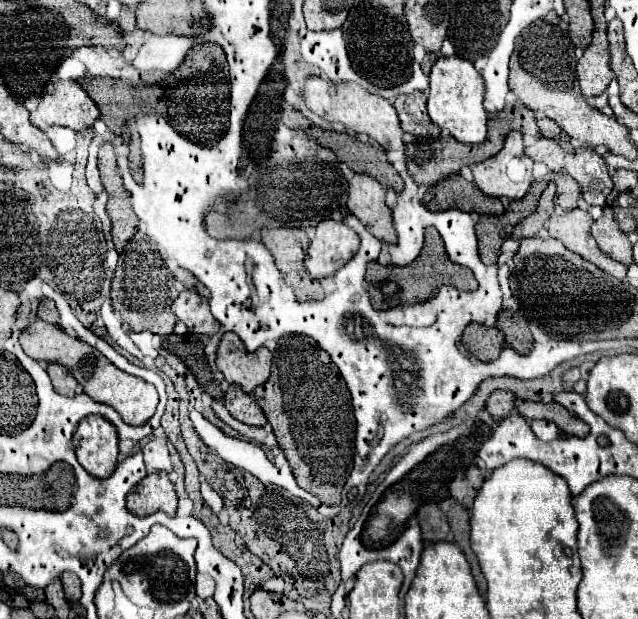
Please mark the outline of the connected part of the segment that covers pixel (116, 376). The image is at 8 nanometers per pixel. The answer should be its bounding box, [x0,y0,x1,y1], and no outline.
[20,319,158,425]

